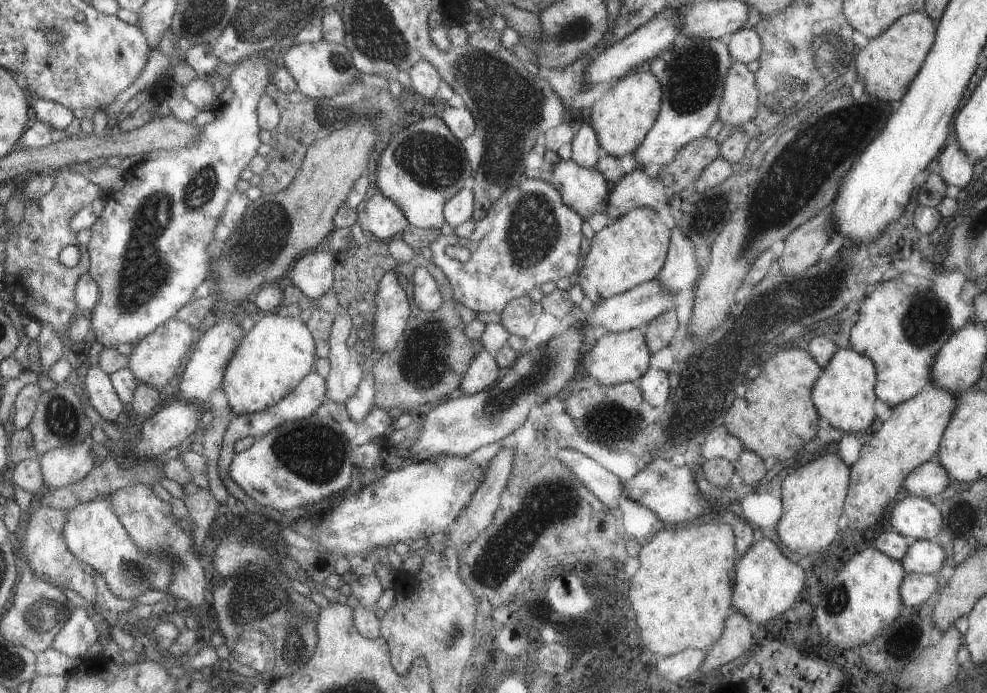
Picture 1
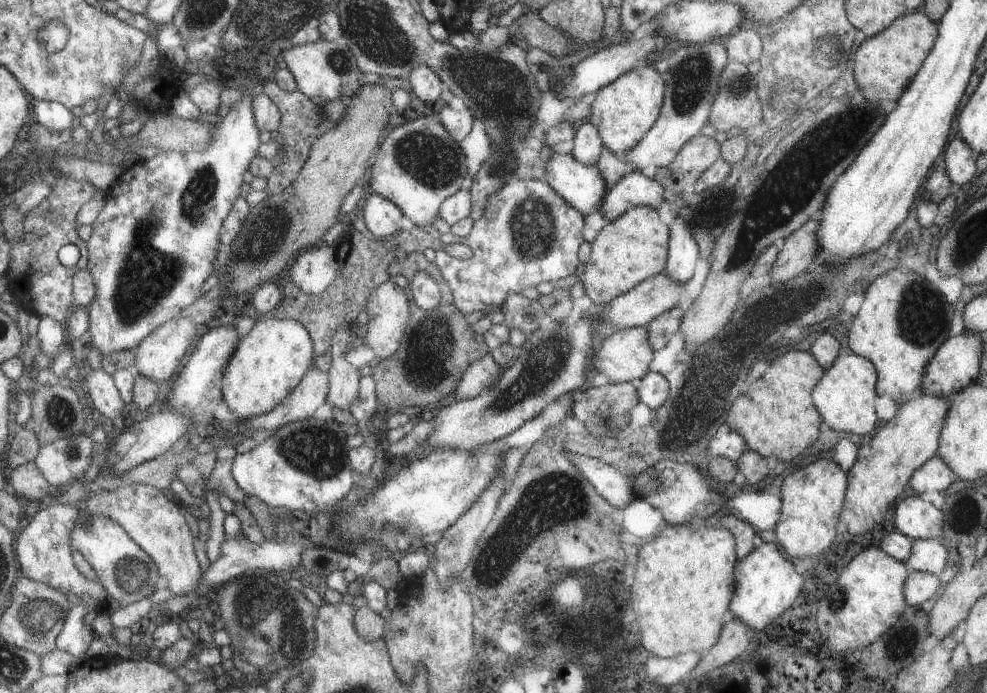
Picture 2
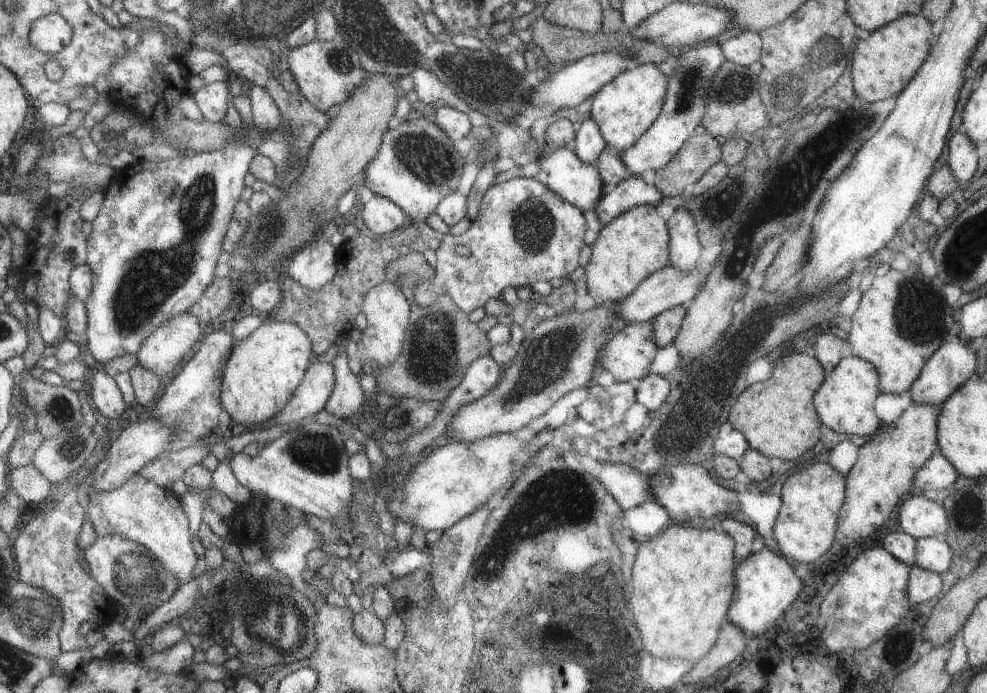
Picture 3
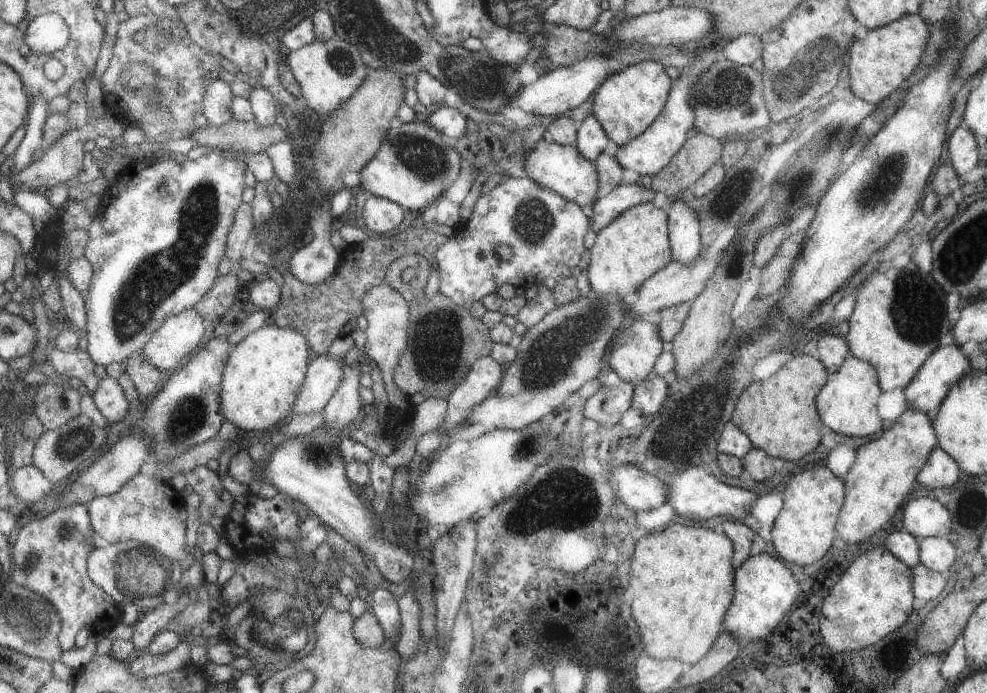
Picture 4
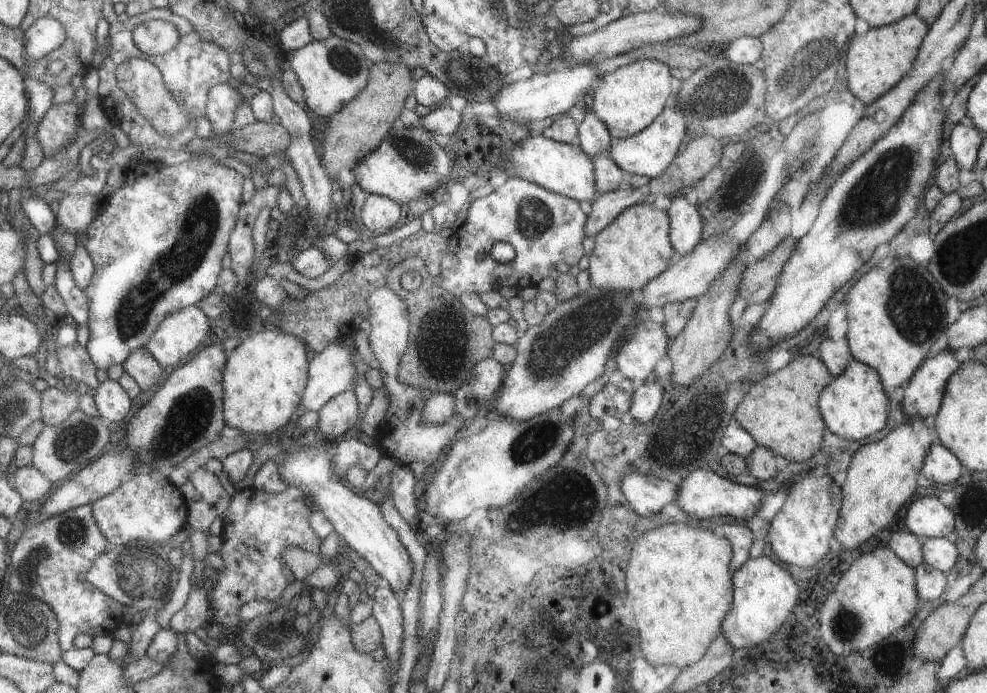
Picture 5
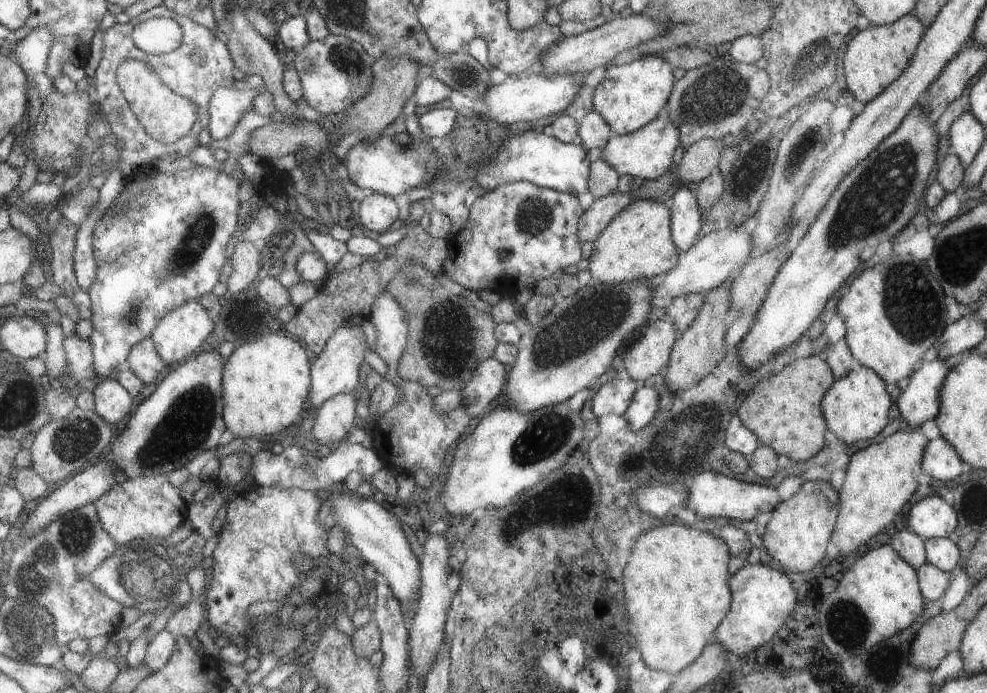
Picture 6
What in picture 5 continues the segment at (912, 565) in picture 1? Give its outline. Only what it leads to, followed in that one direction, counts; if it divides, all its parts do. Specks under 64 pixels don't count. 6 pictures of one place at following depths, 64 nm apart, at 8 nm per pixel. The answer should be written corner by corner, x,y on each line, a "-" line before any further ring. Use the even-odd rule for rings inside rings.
945,537
924,538
921,554
923,563
944,573
956,563
958,557
955,545

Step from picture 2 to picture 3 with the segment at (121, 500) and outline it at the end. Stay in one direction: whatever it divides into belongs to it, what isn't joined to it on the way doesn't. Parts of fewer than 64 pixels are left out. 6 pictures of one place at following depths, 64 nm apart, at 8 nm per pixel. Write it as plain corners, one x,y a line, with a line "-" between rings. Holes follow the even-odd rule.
135,475
123,486
112,491
93,490
84,500
94,530
99,537
117,533
126,539
145,545
165,565
167,577
177,579
181,586
193,576
198,555
193,548
189,532
189,518
183,510
180,497
170,488
163,488
156,482

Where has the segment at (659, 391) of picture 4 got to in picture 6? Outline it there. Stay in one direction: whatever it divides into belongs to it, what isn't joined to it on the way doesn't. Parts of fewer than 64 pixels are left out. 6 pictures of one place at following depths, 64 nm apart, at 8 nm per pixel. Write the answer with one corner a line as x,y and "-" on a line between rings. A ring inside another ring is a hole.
637,386
637,390
627,405
626,412
621,415
630,430
639,430
651,420
653,412
657,410
657,396
654,387

